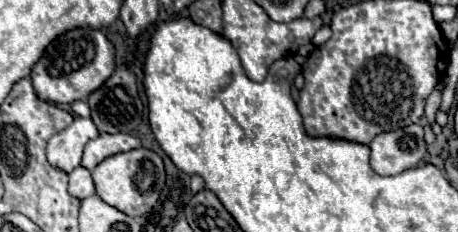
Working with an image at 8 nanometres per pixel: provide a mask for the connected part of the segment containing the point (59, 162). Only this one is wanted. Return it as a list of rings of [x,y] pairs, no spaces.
[[[76,116],[68,128],[64,128],[62,132],[54,134],[48,140],[48,148],[46,148],[48,162],[64,172],[74,170],[74,166],[78,166],[82,160],[86,142],[96,136],[98,136],[98,128],[94,126],[94,122],[90,118]]]

